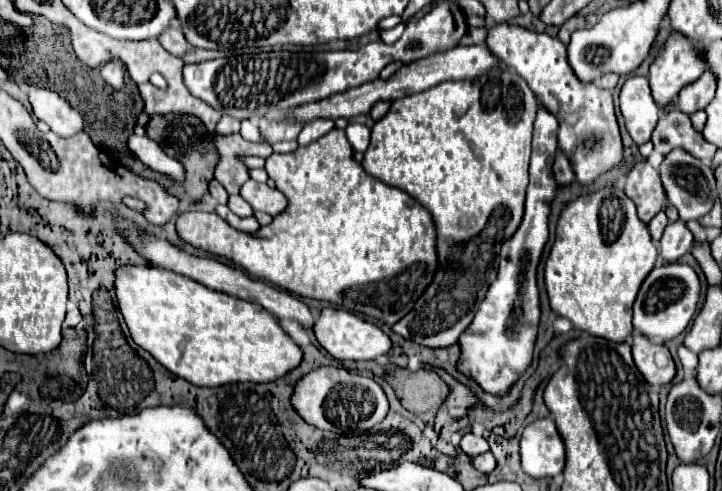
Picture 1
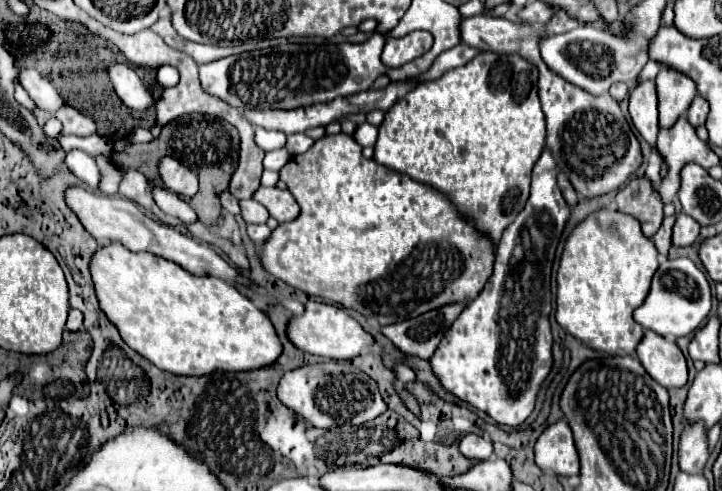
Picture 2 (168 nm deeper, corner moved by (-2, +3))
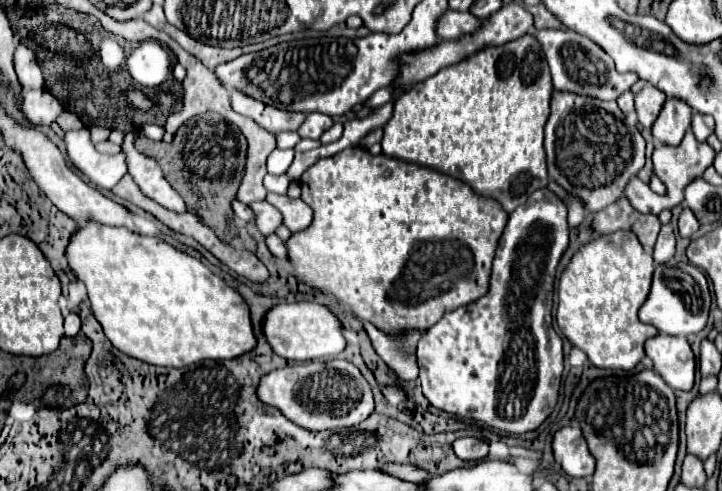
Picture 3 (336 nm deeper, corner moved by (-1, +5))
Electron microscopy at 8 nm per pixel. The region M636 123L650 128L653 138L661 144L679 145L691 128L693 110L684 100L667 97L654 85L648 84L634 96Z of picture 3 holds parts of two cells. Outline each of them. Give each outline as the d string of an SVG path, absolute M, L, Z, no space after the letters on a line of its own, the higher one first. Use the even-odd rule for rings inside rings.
M646 85L642 91L639 91L639 93L634 96L634 115L638 113L636 123L651 129L658 114L660 114L660 110L663 105L665 105L666 98L667 95L660 89L655 88L654 85Z
M667 97L652 125L653 138L657 138L661 144L679 145L686 131L691 128L693 112L684 100Z

